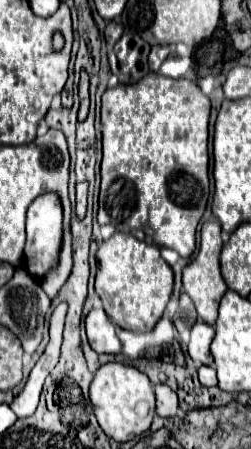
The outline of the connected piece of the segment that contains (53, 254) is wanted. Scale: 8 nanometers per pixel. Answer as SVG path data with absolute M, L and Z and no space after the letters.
M43 194L27 210L27 246L23 266L33 278L45 276L55 264L61 248L63 210L55 194Z

